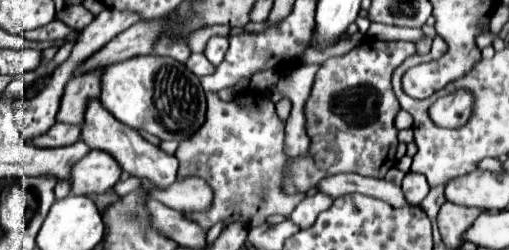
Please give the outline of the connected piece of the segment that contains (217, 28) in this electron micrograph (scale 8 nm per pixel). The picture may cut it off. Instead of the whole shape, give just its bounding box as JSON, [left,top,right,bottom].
[186,24,230,52]

